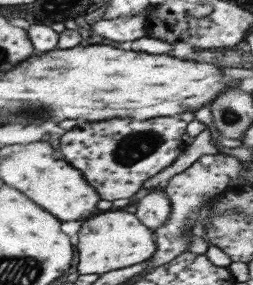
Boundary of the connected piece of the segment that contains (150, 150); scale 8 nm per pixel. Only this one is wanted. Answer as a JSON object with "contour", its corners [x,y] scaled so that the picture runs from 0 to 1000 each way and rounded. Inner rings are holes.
{"contour":[[[688,407],[569,421],[455,414],[332,432],[241,474],[233,537],[324,607],[348,642],[364,635],[356,649],[395,698],[498,698],[561,660],[585,621],[664,586],[719,537],[715,474],[731,467],[735,435]]]}

